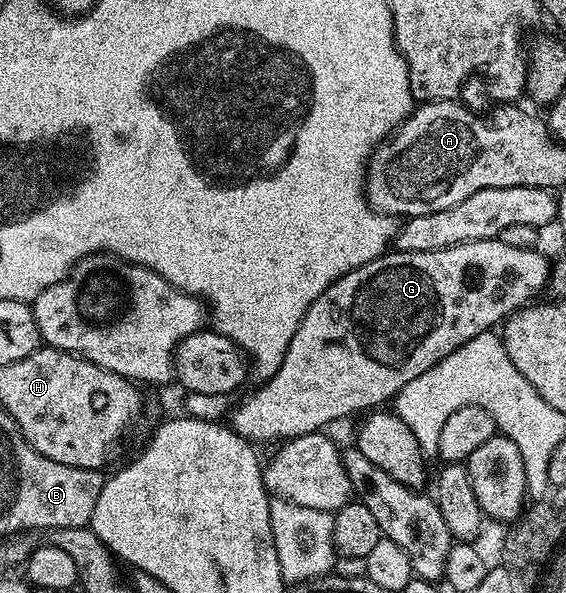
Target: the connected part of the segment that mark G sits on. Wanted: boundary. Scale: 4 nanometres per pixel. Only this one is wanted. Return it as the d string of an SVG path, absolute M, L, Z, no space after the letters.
M487 238L477 242L463 242L450 248L442 248L434 252L410 252L409 250L393 249L391 252L385 252L380 258L373 262L367 262L365 266L359 266L350 271L346 276L342 276L318 300L310 304L298 332L294 332L294 340L290 340L290 348L286 348L286 356L278 368L274 377L267 379L253 394L248 394L241 400L240 406L233 405L230 410L230 427L236 434L248 439L253 444L260 442L272 442L275 438L287 440L300 437L306 433L323 431L327 422L336 422L339 418L348 418L351 414L359 415L361 412L371 411L373 408L383 407L388 401L395 399L399 395L401 388L410 384L422 372L434 368L450 352L462 348L462 344L469 342L474 336L491 331L499 327L507 319L509 314L515 310L521 309L533 301L532 298L540 289L550 280L550 262L539 254L539 249L533 248L510 248L510 244L502 244L499 238Z

